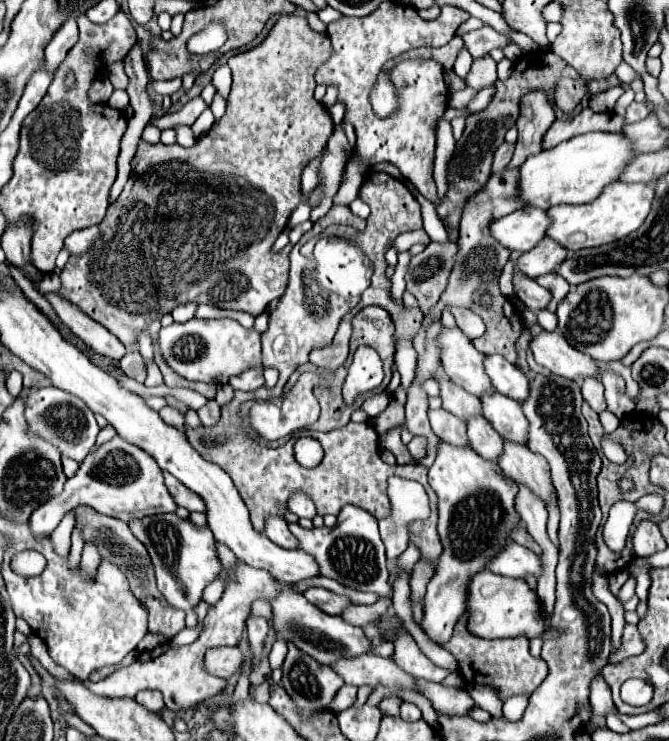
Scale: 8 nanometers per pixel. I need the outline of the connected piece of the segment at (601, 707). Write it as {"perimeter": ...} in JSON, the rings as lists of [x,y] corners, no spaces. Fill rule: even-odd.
{"perimeter":[[[597,674],[593,680],[591,680],[591,706],[595,708],[595,714],[599,716],[605,716],[607,712],[615,710],[615,704],[611,700],[611,694],[609,694],[609,686],[607,682],[603,680],[601,674]]]}

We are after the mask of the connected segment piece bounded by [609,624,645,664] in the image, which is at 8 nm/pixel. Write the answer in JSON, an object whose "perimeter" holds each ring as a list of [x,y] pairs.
{"perimeter":[[[625,624],[622,645],[617,650],[613,650],[613,654],[609,656],[611,664],[619,664],[630,656],[639,655],[645,649],[645,645],[639,634],[638,627],[635,624]]]}

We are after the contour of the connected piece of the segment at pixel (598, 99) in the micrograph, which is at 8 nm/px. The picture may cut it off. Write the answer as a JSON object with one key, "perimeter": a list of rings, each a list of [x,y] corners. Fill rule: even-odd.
{"perimeter":[[[615,86],[615,88],[609,88],[609,90],[605,90],[605,92],[599,92],[599,94],[591,96],[589,106],[591,106],[593,110],[597,110],[597,112],[611,112],[613,106],[615,106],[615,102],[617,102],[617,98],[619,98],[623,92],[625,92],[623,86]]]}

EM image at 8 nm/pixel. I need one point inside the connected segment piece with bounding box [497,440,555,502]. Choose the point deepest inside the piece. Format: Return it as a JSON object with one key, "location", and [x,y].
{"location":[518,462]}

